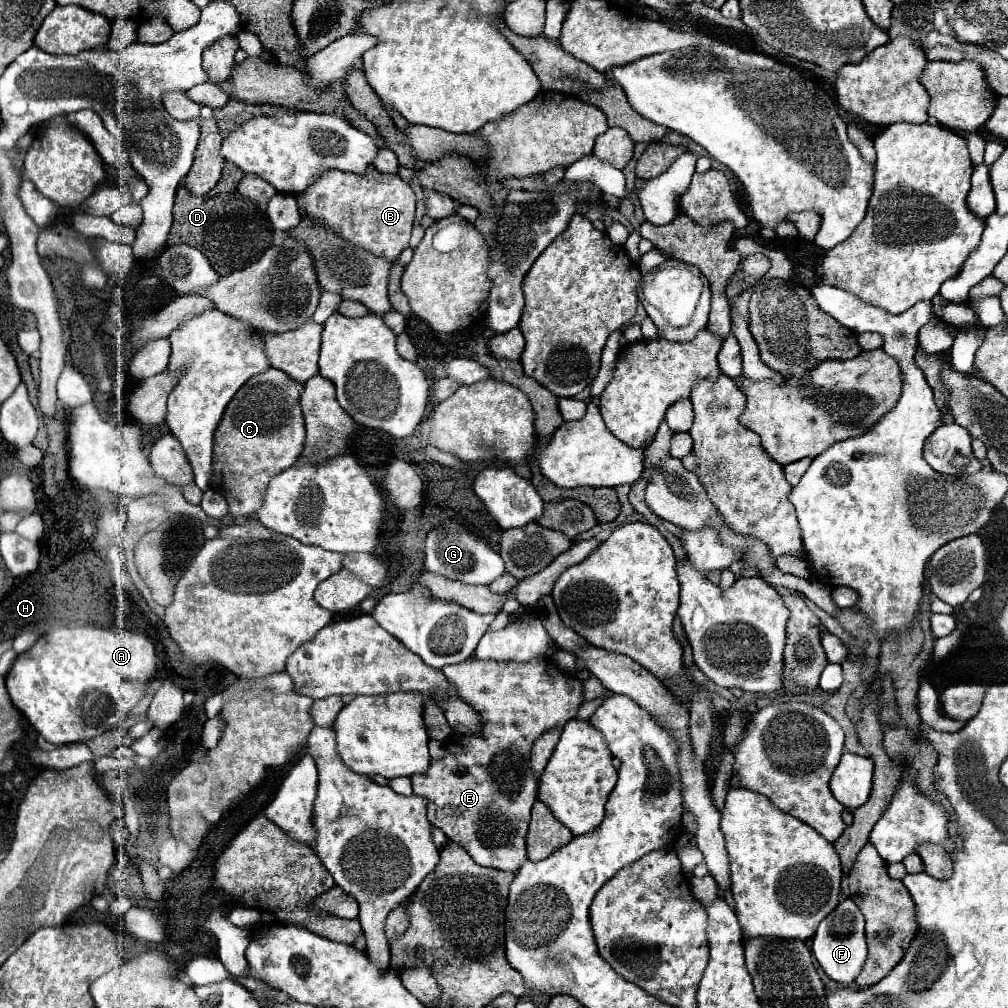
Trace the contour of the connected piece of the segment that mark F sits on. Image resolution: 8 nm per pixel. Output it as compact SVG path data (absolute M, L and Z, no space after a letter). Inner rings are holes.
M853 899L841 901L819 925L813 937L813 955L817 957L823 971L837 983L851 985L859 971L863 969L867 957L867 943L865 943L865 917L861 909L853 903Z

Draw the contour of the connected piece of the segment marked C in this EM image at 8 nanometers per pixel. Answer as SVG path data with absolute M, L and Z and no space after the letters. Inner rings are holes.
M271 367L253 375L225 409L225 419L217 427L217 463L213 465L211 489L225 495L231 515L253 517L269 479L299 459L305 443L305 423L299 407L301 391L303 383Z

